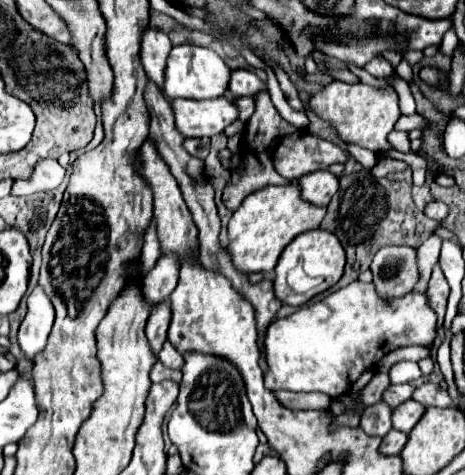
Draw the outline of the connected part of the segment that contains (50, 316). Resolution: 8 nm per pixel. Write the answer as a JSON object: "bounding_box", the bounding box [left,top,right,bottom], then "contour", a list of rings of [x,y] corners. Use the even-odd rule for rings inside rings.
{"bounding_box":[19,286,55,358],"contour":[[[35,286],[35,290],[29,294],[27,306],[29,312],[19,328],[19,346],[27,358],[33,358],[47,344],[47,336],[55,320],[55,308],[41,286]]]}

